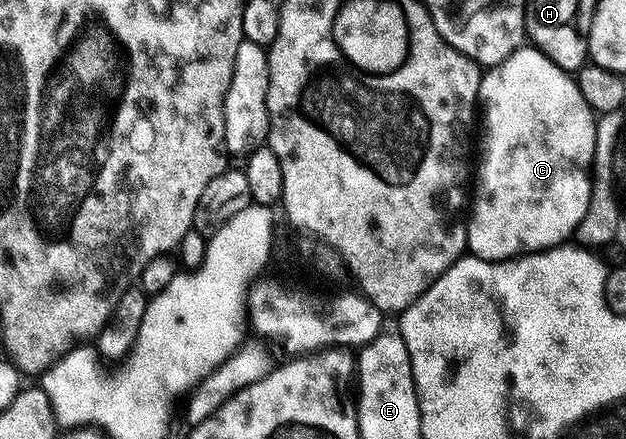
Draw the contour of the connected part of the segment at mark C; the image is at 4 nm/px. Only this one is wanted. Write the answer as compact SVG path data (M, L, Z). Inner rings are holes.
M526 44L516 50L507 60L497 66L488 67L481 79L480 105L485 106L485 151L481 154L481 167L476 167L477 191L471 194L471 209L467 214L467 250L472 257L482 258L488 262L504 262L510 258L524 255L526 252L550 250L553 246L568 243L576 235L579 220L587 212L587 200L591 192L591 167L595 152L597 135L597 118L595 111L583 100L579 92L576 77L570 71L560 70L549 57L532 44Z

